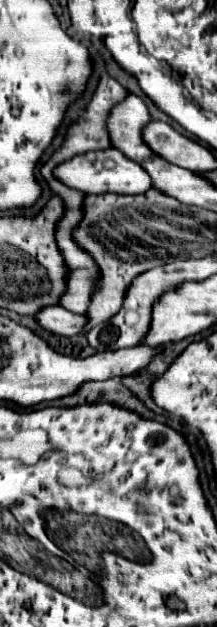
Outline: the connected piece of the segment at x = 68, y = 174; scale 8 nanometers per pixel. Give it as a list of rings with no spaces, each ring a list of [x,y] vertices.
[[[117,148],[101,150],[101,152],[87,152],[85,156],[77,156],[73,160],[67,160],[61,164],[55,172],[55,176],[65,182],[71,188],[77,188],[87,194],[103,194],[103,192],[117,192],[117,194],[139,194],[153,188],[151,176],[135,162],[129,160],[123,152]]]

